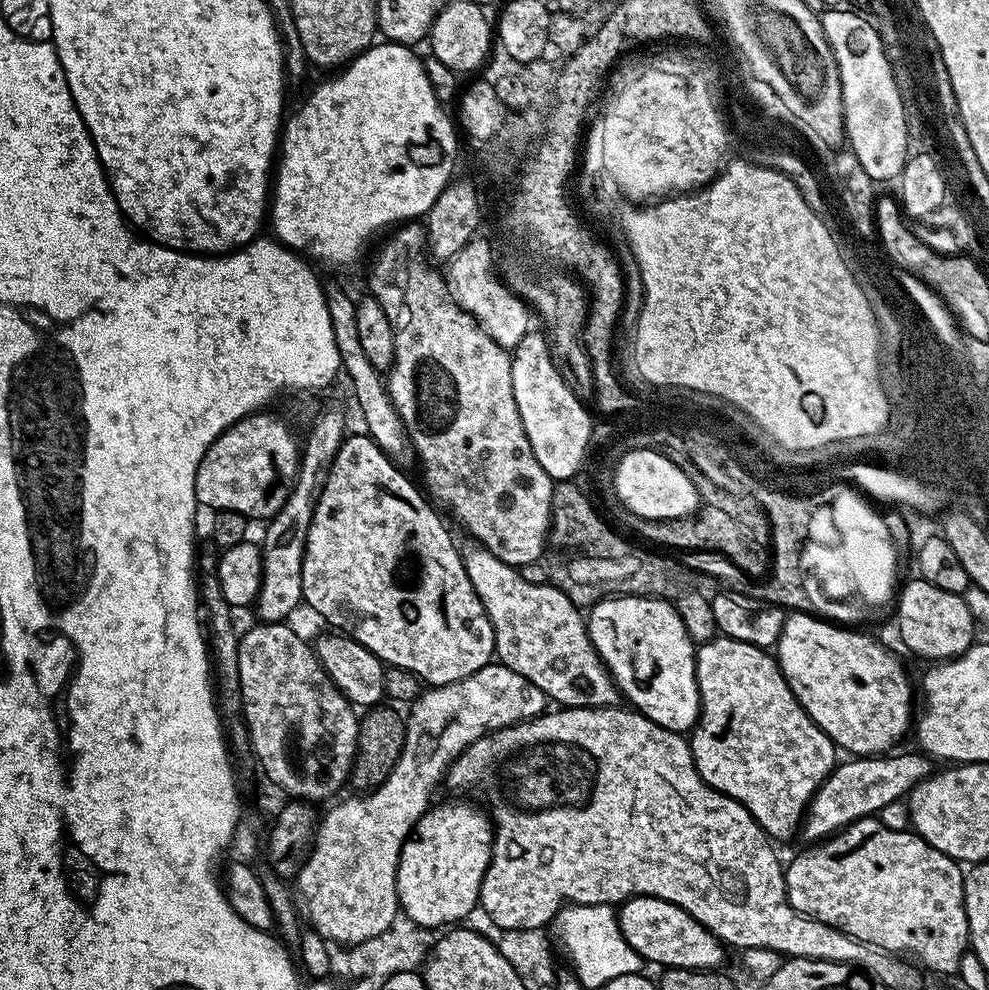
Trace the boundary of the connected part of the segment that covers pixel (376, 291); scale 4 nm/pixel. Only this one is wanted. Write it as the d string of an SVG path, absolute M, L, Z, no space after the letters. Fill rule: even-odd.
M404 226L396 231L393 231L391 233L391 235L393 234L392 237L387 237L387 239L383 241L383 245L388 248L388 252L380 248L378 255L375 257L377 260L379 260L380 264L376 263L375 260L371 261L371 265L375 266L376 268L376 276L366 276L366 284L368 287L372 287L369 288L371 295L375 296L377 302L386 310L386 314L392 317L392 323L397 333L404 335L405 332L405 334L408 335L409 342L412 343L406 345L405 348L404 345L397 347L396 360L392 363L392 367L386 376L386 387L388 395L390 395L391 397L392 404L397 410L397 414L401 416L401 422L404 424L404 431L407 433L407 439L410 441L411 447L413 449L414 447L416 447L416 452L418 455L420 455L421 462L424 463L424 480L426 483L428 483L429 488L427 488L427 491L429 493L431 493L430 491L432 491L433 494L436 495L437 498L440 499L441 502L444 503L445 506L453 512L454 515L456 515L457 522L465 528L464 532L467 533L469 537L473 537L475 538L475 540L483 544L486 550L490 550L490 553L496 555L502 560L502 562L515 566L519 566L521 564L537 563L537 561L541 559L540 555L542 555L544 552L544 544L546 548L546 541L550 536L550 525L552 523L552 490L554 487L554 482L546 474L546 470L542 470L542 466L538 466L538 458L534 458L534 450L530 446L530 438L526 438L526 434L524 433L522 418L518 414L518 406L514 402L514 390L512 389L512 358L509 349L504 348L498 342L494 342L494 338L490 338L490 334L486 334L486 330L482 327L482 325L479 324L479 322L477 322L476 319L474 319L474 317L471 316L471 314L469 314L468 312L463 312L463 310L461 310L460 307L457 306L457 304L455 304L455 302L453 302L452 300L449 304L444 304L444 300L440 300L440 296L436 296L436 288L428 288L428 284L436 284L436 280L428 280L428 276L424 276L424 272L420 272L420 261L426 258L426 248L422 243L421 237L420 240L418 237L416 237L416 232L414 229L412 229L412 226ZM392 264L412 264L412 276L408 276L408 280L404 280L404 276L400 276L400 280L396 280L396 284L392 284Z

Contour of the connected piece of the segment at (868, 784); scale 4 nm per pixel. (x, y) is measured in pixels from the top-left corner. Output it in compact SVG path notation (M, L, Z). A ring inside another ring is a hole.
M919 751L904 752L901 756L897 754L881 754L873 758L848 758L848 761L837 763L831 775L824 780L824 785L812 795L807 813L802 821L802 836L808 842L823 842L836 835L842 828L847 828L855 820L867 820L875 817L875 812L891 806L895 800L903 801L911 793L913 788L920 787L933 775L933 761Z

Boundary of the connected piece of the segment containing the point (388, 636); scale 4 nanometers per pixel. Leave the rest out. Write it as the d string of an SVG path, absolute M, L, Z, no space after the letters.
M365 434L351 436L343 441L337 452L336 460L329 472L329 480L318 498L313 520L310 522L309 537L306 538L306 550L302 562L302 594L303 603L309 604L324 620L329 620L336 630L343 630L362 646L370 649L385 665L410 670L425 685L453 684L478 670L482 666L493 663L495 648L495 630L492 629L490 617L485 615L482 602L467 577L463 562L460 560L457 541L448 533L440 516L424 501L425 493L415 488L402 473L396 469L394 460L383 452L372 437Z

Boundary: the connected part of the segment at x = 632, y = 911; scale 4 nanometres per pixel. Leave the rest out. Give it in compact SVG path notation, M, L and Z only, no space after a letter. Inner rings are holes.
M630 896L619 905L620 929L626 942L640 955L641 961L664 968L716 970L724 960L725 945L702 922L676 904L653 896Z

